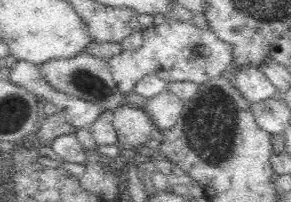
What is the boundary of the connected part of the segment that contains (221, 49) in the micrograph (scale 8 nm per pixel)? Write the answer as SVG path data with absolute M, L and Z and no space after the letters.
M172 17L160 26L146 27L142 46L138 50L124 50L120 56L109 59L114 80L122 94L128 95L136 84L148 74L162 78L167 84L172 82L194 82L199 86L216 80L228 70L232 62L232 45L226 45L211 31L202 30L194 24L174 20Z

